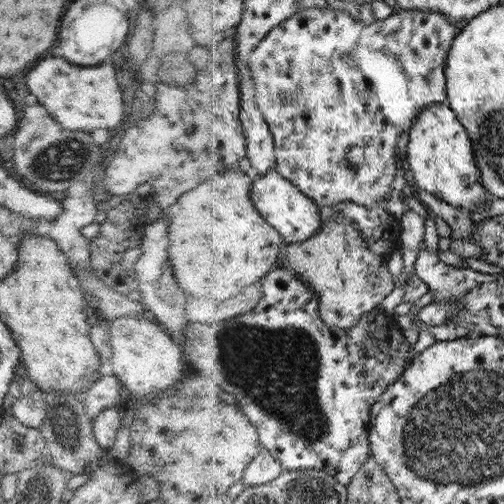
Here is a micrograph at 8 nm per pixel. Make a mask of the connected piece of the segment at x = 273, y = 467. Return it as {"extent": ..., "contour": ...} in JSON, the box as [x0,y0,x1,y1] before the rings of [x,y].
{"extent":[242,448,285,488],"contour":[[[263,448],[246,470],[242,488],[274,482],[285,471],[280,459],[273,452]]]}

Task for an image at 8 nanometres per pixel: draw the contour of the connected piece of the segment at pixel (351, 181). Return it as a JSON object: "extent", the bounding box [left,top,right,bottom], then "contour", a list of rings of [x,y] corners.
{"extent":[251,7,459,209],"contour":[[[332,7],[325,9],[309,8],[299,11],[286,23],[282,23],[270,32],[262,41],[262,44],[254,51],[251,58],[253,81],[257,90],[257,101],[263,110],[266,120],[272,127],[277,144],[277,162],[279,173],[295,181],[303,192],[321,206],[329,209],[340,203],[357,203],[359,206],[373,208],[386,202],[386,198],[394,194],[394,182],[398,176],[398,142],[405,132],[410,132],[415,127],[415,122],[425,111],[427,106],[437,102],[448,102],[449,80],[447,77],[447,64],[450,51],[456,40],[459,29],[456,23],[446,14],[440,11],[413,11],[403,9],[399,13],[393,13],[384,20],[376,19],[374,23],[366,24],[362,20],[356,20],[346,10],[336,10]]]}

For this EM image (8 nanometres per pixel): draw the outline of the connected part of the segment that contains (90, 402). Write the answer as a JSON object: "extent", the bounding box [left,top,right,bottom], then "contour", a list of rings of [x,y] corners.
{"extent":[83,374,126,421],"contour":[[[114,374],[102,375],[83,395],[85,413],[92,421],[105,408],[121,407],[126,392],[121,380]]]}

